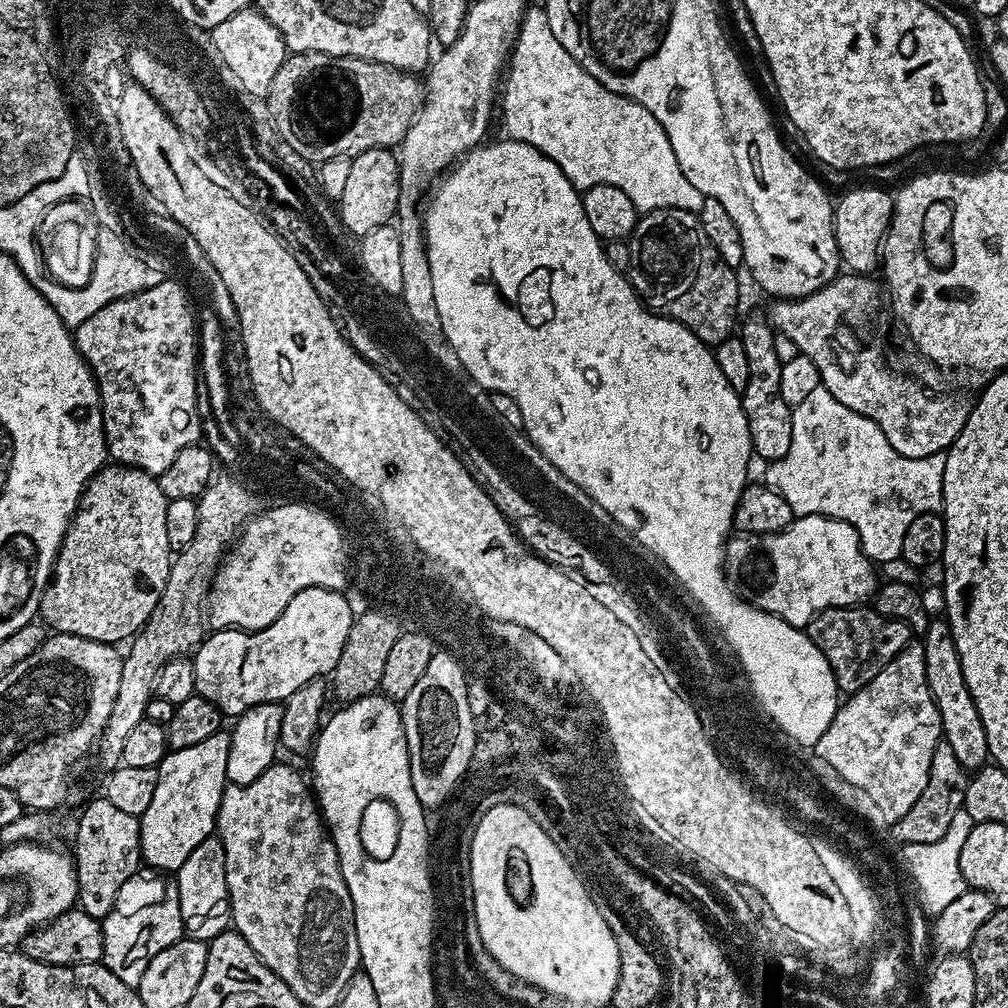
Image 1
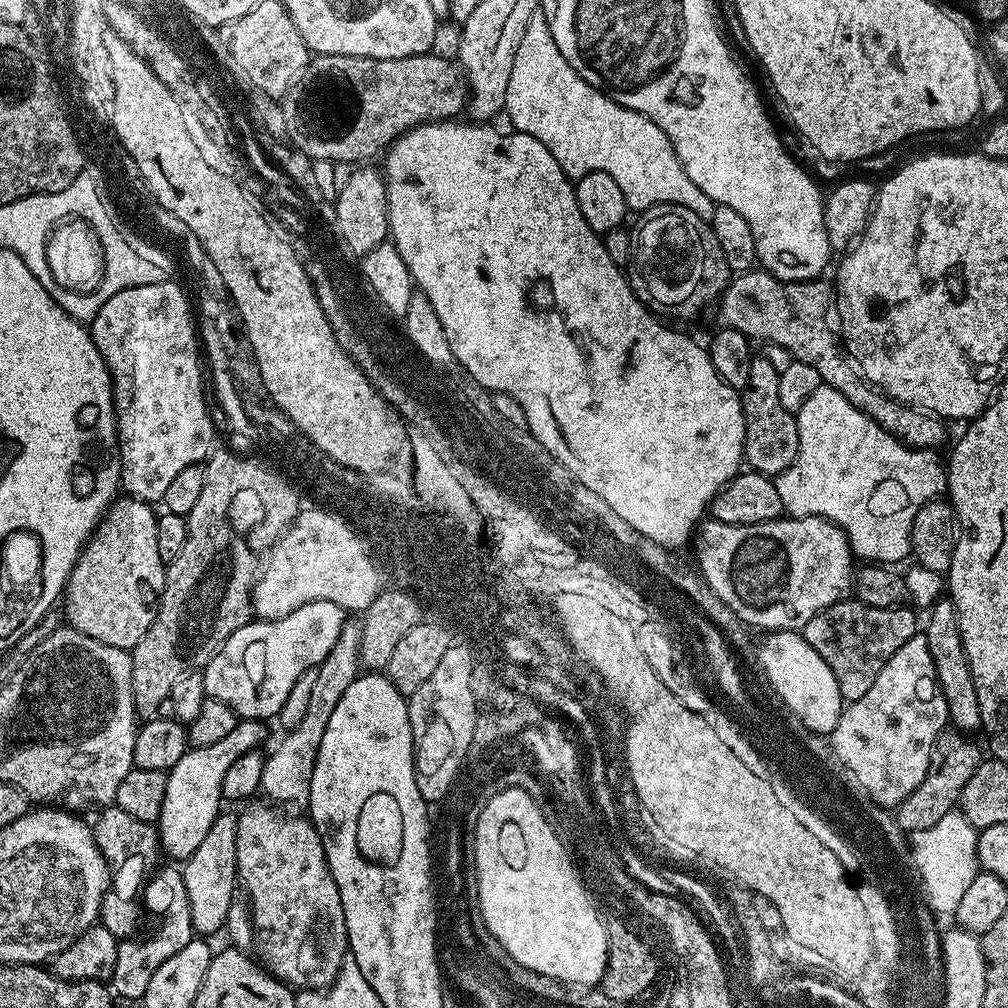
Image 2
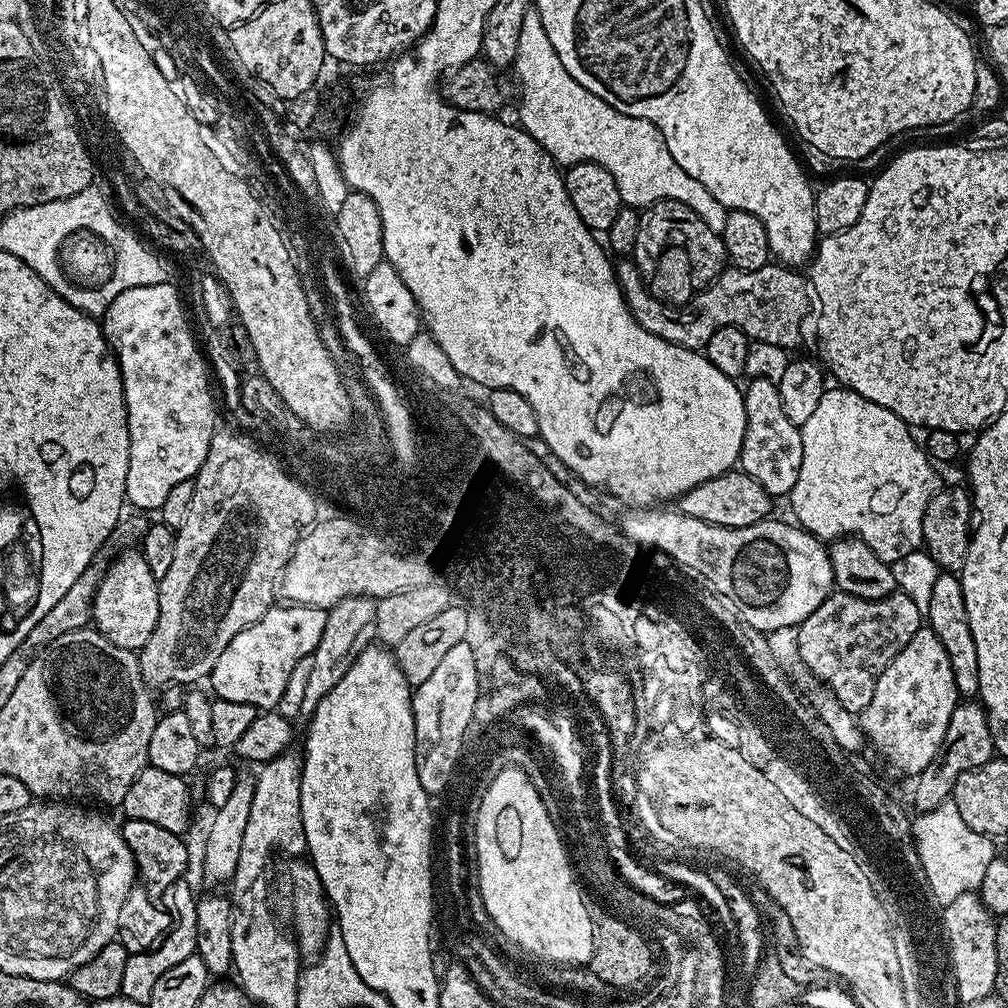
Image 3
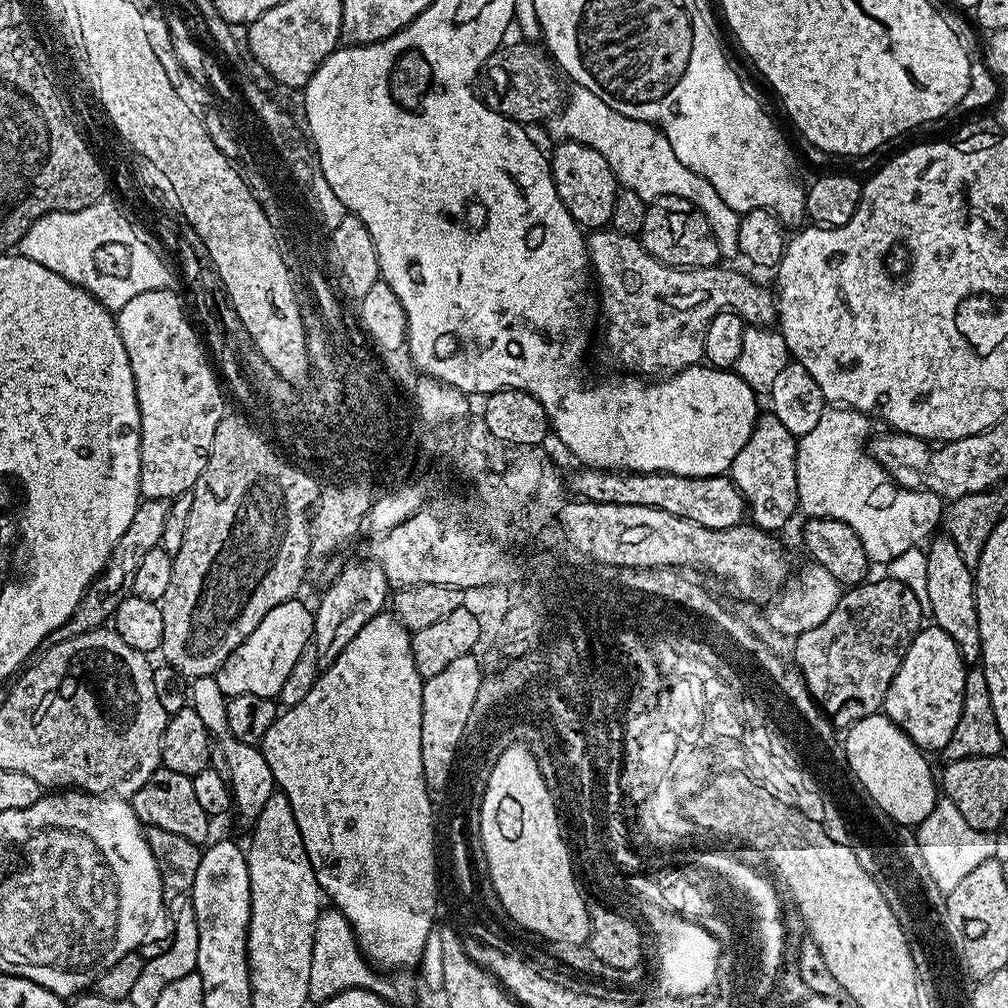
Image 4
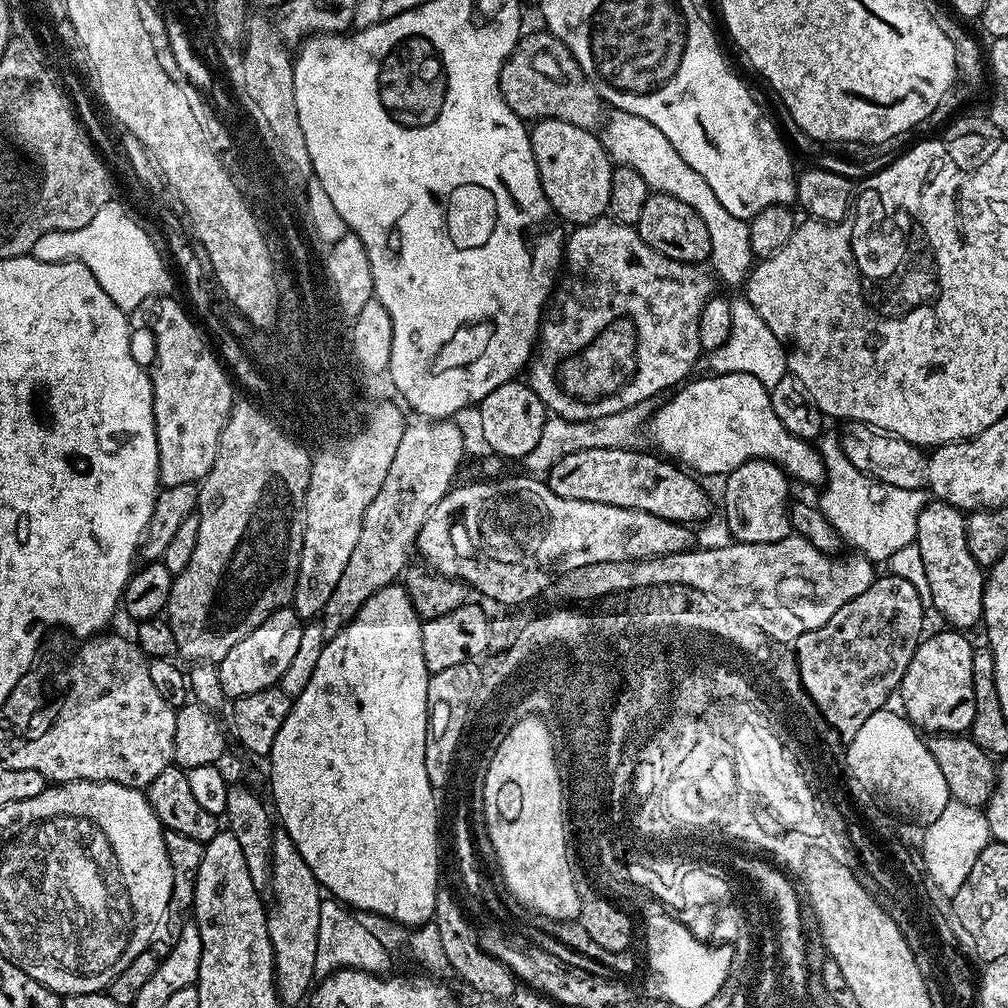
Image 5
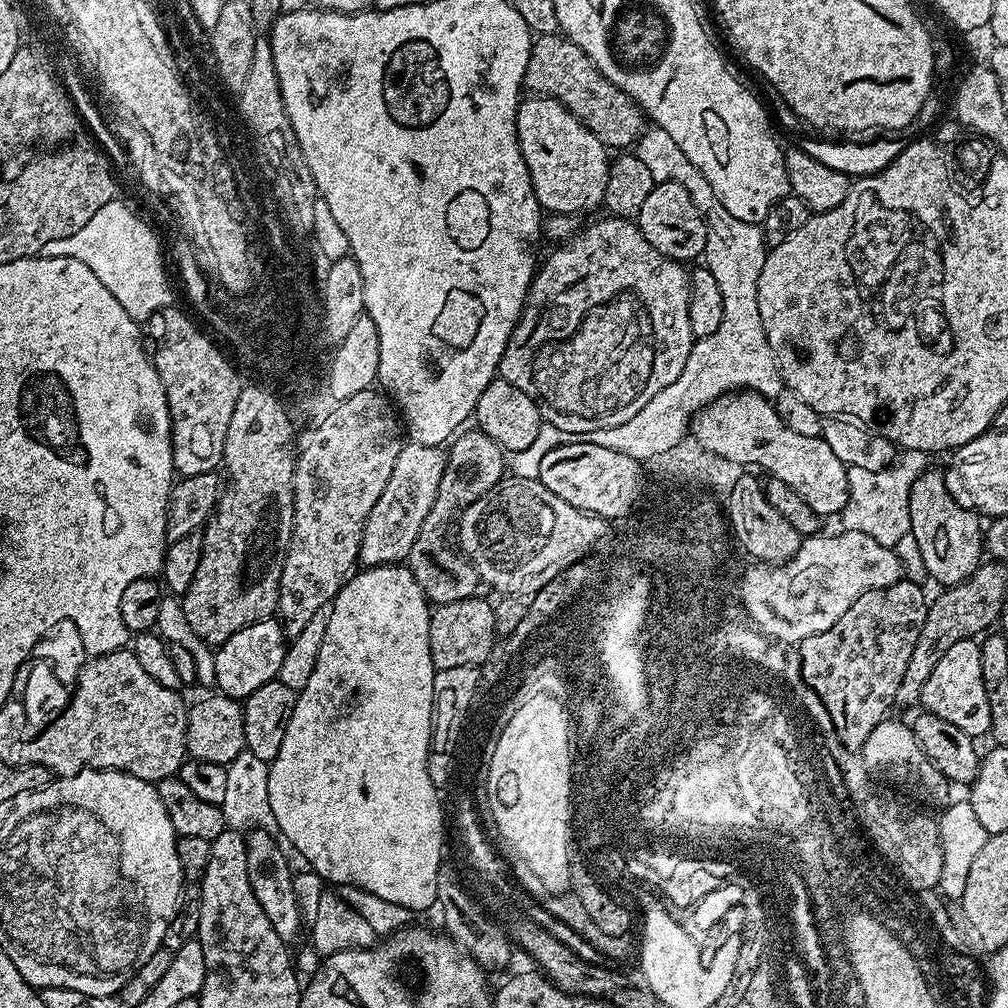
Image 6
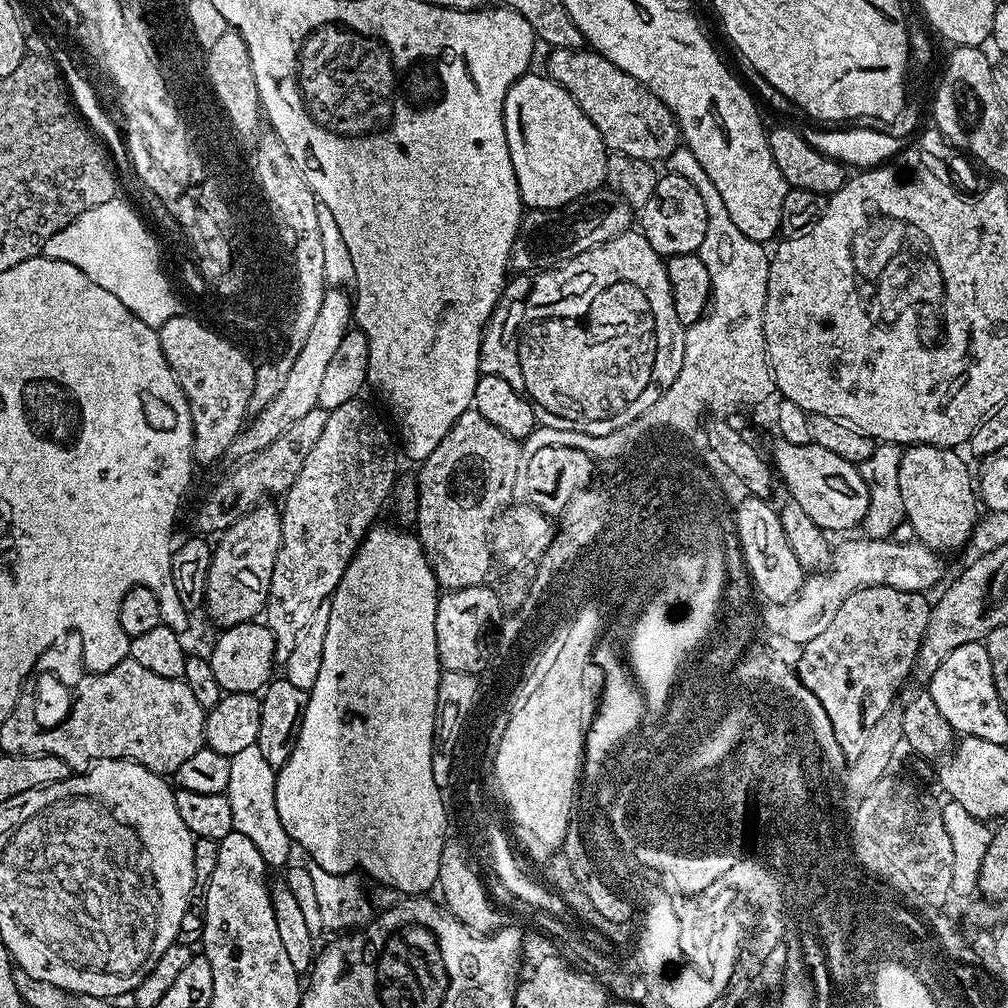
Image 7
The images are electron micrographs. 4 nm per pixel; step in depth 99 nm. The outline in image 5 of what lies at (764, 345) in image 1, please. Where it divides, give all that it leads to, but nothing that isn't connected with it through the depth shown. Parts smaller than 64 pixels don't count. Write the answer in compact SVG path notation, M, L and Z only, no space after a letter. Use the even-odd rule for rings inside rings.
M748 460L727 473L722 483L724 483L724 516L728 519L728 528L732 531L733 541L741 544L769 544L793 535L790 499L788 500L790 477L774 460Z

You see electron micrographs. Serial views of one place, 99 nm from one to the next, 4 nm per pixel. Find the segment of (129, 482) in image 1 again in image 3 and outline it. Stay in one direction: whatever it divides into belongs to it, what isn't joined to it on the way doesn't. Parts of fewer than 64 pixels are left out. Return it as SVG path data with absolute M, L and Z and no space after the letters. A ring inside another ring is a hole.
M125 550L108 565L102 582L94 594L91 623L114 646L139 650L150 642L154 626L158 626L158 594L160 585L150 574L150 566L139 550Z

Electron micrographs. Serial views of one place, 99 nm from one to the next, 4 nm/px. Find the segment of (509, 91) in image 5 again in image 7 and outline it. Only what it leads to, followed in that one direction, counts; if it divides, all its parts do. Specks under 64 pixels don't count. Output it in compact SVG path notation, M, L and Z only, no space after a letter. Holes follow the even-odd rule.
M554 48L547 53L547 75L572 95L582 106L586 118L598 126L602 142L609 153L621 152L630 158L649 162L667 161L668 155L681 147L682 137L671 110L660 102L642 82L630 78L605 56L582 48Z

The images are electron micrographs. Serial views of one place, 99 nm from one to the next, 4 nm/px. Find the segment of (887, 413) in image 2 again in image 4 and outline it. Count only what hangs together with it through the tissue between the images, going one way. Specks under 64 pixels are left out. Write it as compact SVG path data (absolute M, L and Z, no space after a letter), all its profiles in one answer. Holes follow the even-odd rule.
M592 230L587 233L586 243L588 245L588 259L591 271L594 273L594 284L600 287L600 312L604 315L604 344L612 351L612 356L621 364L623 371L635 374L640 378L660 378L665 374L681 372L684 368L699 365L704 360L704 339L706 338L706 326L720 312L737 312L748 326L772 326L777 323L776 306L774 303L774 292L771 287L763 288L756 280L735 272L732 268L725 266L713 266L710 268L672 268L669 264L663 264L658 258L654 258L645 248L640 245L635 236L627 236L621 232L611 230Z

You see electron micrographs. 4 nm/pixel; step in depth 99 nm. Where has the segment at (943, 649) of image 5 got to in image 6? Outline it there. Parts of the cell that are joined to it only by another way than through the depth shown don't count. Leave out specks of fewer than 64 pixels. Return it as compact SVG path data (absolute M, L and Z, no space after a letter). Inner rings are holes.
M975 639L954 642L954 646L950 646L942 658L938 658L938 664L934 670L930 670L930 676L922 686L919 703L923 711L946 718L946 722L958 726L958 730L966 730L970 737L987 737L991 733L990 704L986 702L986 686L982 686L982 658Z

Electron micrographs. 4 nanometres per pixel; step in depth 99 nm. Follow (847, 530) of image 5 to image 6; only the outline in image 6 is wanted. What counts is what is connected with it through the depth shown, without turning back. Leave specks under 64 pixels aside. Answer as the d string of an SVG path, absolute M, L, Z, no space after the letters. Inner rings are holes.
M848 469L848 501L842 513L844 519L843 527L847 530L858 530L858 534L867 534L874 538L874 542L882 542L882 546L896 548L911 533L912 523L910 522L910 490L912 480L880 480L884 479L881 473L870 470Z

